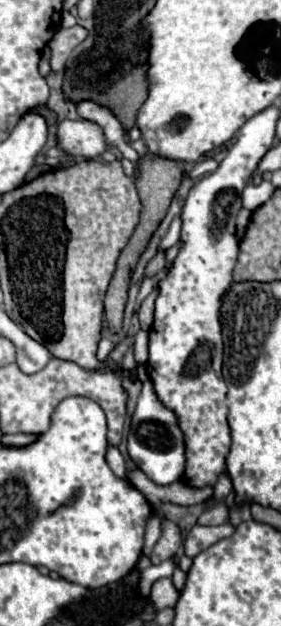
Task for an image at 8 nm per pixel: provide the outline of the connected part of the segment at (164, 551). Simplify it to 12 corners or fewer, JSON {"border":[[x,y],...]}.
{"border":[[165,521],[151,563],[171,559],[183,543],[181,529]]}

